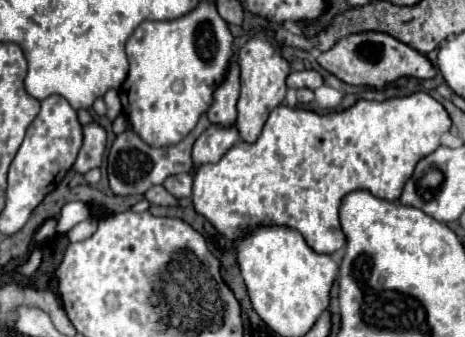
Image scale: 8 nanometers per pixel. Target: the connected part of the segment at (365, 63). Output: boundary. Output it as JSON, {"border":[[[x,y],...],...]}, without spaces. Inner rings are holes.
{"border":[[[362,32],[342,38],[332,50],[318,56],[318,64],[346,84],[374,86],[378,90],[404,76],[418,80],[430,80],[436,76],[436,66],[424,54],[384,32]]]}

